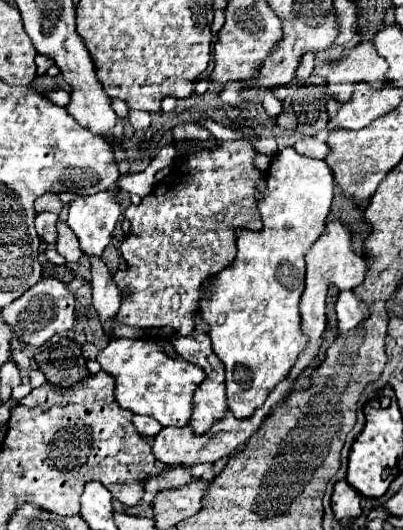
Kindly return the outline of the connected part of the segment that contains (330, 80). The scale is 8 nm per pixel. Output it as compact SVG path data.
M371 41L359 43L357 47L351 49L351 53L327 75L327 95L333 95L333 85L339 83L357 83L357 81L367 81L375 89L385 85L385 73L387 65L385 59L381 59L373 47Z

